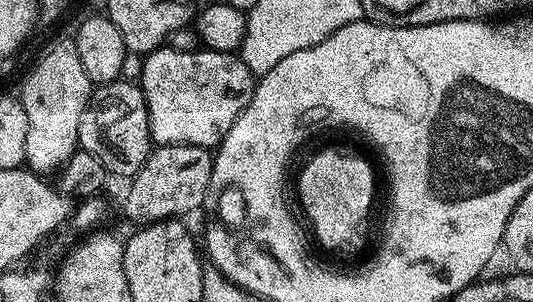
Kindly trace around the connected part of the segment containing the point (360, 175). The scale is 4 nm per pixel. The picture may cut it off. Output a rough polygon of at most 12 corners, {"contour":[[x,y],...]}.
{"contour":[[341,147],[311,156],[297,195],[318,245],[368,245],[377,179]]}

